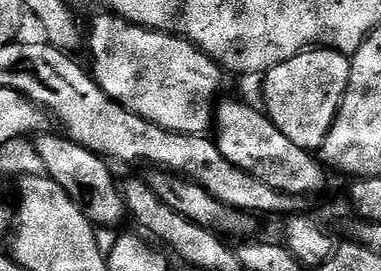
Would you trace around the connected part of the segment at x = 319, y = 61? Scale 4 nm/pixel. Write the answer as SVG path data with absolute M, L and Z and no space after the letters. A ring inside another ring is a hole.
M314 47L307 52L298 53L292 59L269 69L261 78L262 97L266 100L264 112L280 132L288 135L292 143L296 143L296 147L311 151L321 150L324 139L336 119L340 103L346 94L349 78L350 57L338 52L337 49Z

